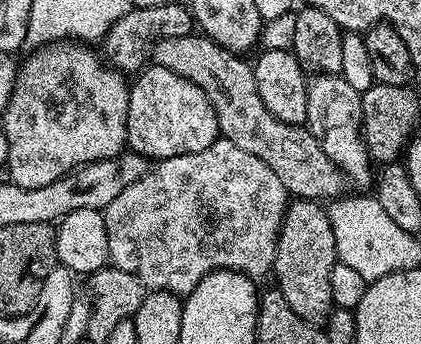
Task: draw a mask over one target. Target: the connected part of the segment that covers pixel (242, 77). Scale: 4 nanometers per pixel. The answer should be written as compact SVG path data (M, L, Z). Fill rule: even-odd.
M191 32L179 38L163 38L152 47L153 65L168 68L176 72L176 76L184 76L184 80L196 84L200 92L208 96L208 104L212 104L216 112L219 135L232 140L236 148L244 152L252 152L252 156L264 160L264 164L268 164L268 168L272 168L272 172L280 176L280 184L284 184L287 195L298 200L341 199L344 194L342 189L347 189L348 186L342 171L328 160L328 156L324 156L324 148L320 148L320 144L311 136L306 126L284 124L282 120L276 120L276 116L272 116L268 108L264 108L264 100L260 100L260 91L256 88L253 65L249 61L246 63L246 60L243 55L225 50L220 44L216 44L211 38L198 32Z

